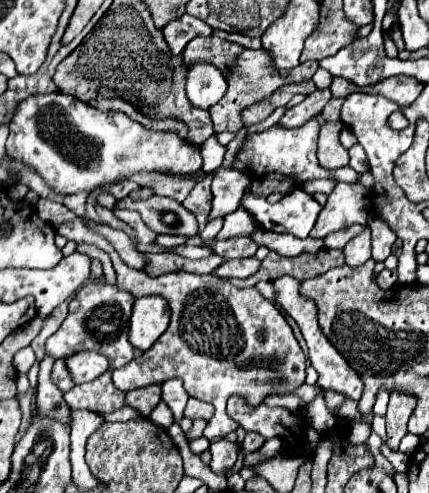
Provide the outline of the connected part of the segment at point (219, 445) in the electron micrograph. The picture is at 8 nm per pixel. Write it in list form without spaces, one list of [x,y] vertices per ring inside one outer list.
[[[224,438],[218,442],[212,442],[210,444],[210,454],[212,454],[210,468],[212,468],[212,472],[222,474],[230,466],[234,466],[238,460],[238,450],[240,450],[238,442],[228,442]]]

